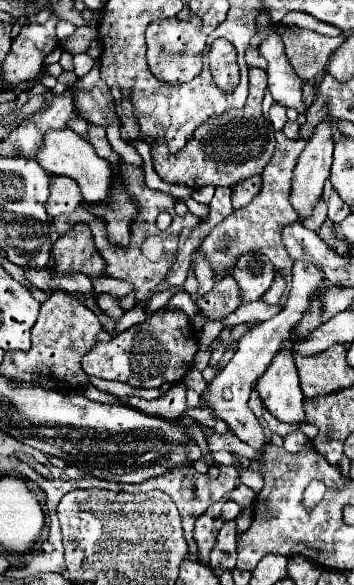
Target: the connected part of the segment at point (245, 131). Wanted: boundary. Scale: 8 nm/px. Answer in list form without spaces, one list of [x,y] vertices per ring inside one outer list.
[[[249,68],[249,96],[243,110],[231,110],[225,116],[211,118],[211,122],[199,126],[191,142],[175,156],[169,156],[165,146],[157,146],[157,150],[153,150],[153,166],[161,180],[171,184],[187,184],[191,188],[201,188],[207,184],[233,188],[243,178],[261,174],[275,148],[273,126],[261,112],[265,88],[267,88],[265,72]]]

